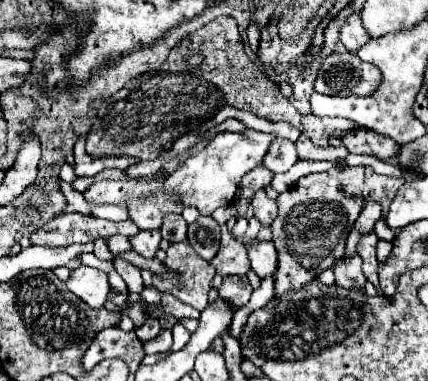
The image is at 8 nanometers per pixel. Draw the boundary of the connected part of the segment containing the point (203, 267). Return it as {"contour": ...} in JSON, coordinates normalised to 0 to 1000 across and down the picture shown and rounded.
{"contour":[[[442,635],[400,640],[381,693],[404,714],[428,719],[428,751],[414,756],[390,735],[376,735],[371,724],[357,724],[357,751],[371,756],[376,766],[395,766],[414,777],[423,793],[451,808],[474,808],[474,793],[484,787],[474,766],[488,766],[493,735],[502,724],[493,693],[479,688],[470,672],[460,672],[456,656],[442,646]]]}

